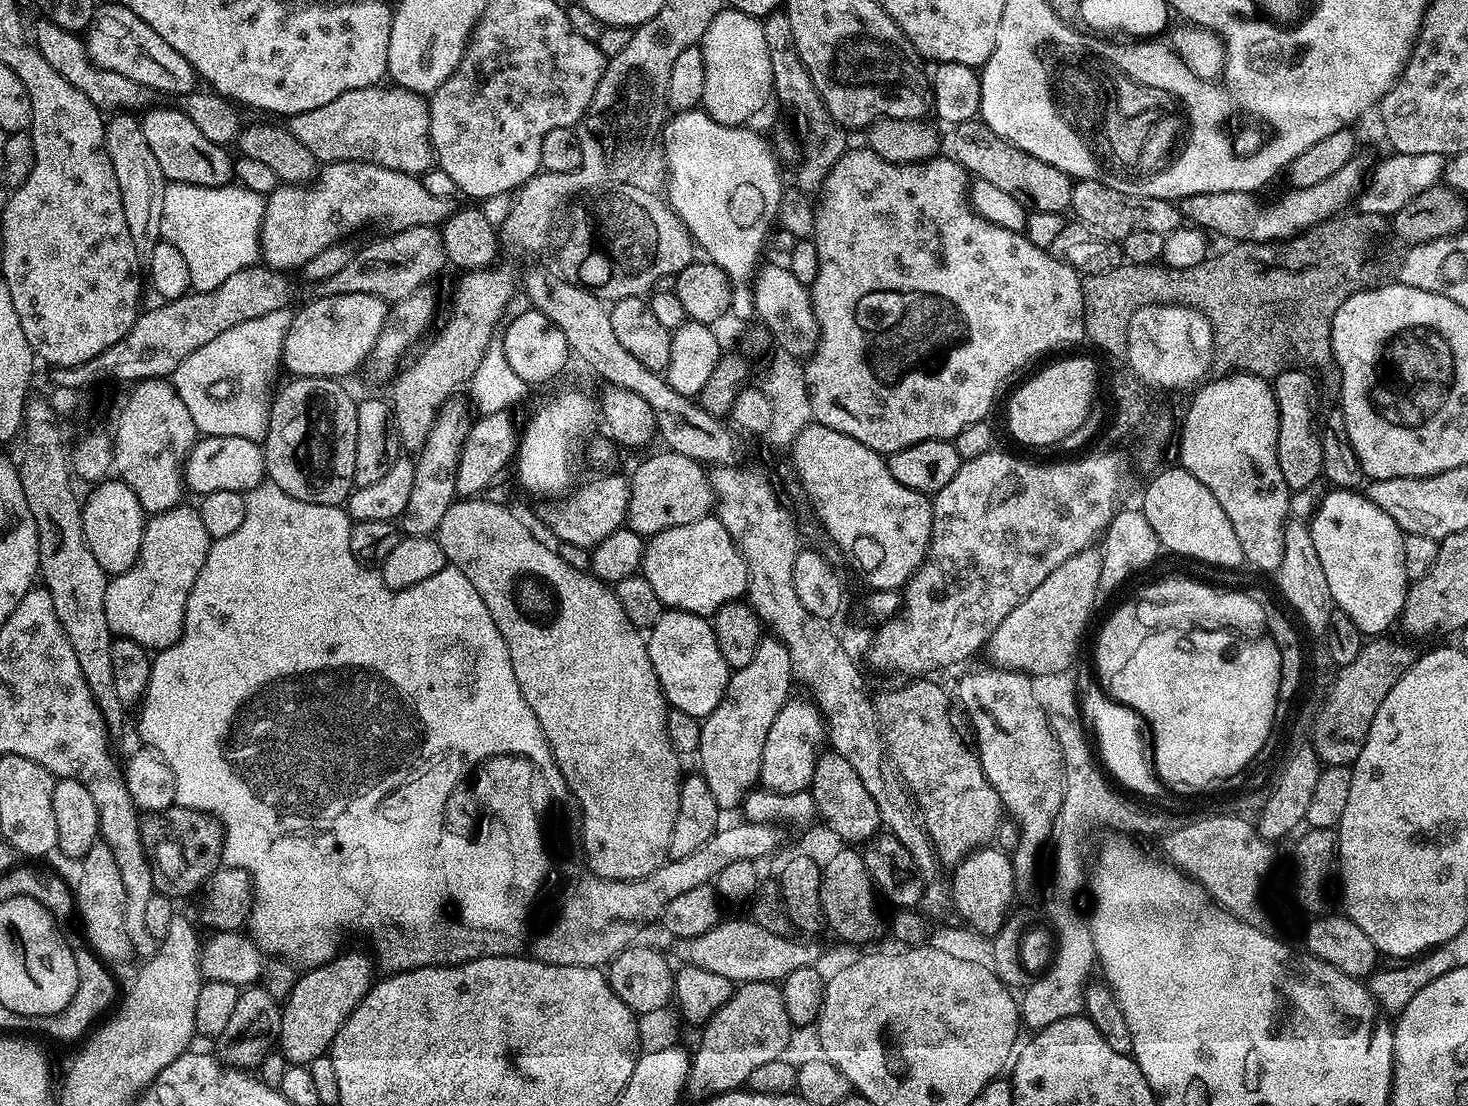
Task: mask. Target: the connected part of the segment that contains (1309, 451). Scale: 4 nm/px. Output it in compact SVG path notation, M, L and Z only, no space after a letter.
M1289 370L1281 372L1274 380L1274 391L1278 402L1278 466L1282 466L1282 478L1286 478L1286 486L1293 492L1304 492L1317 479L1321 479L1324 471L1322 462L1322 446L1317 429L1312 429L1312 408L1308 403L1312 400L1312 380L1304 372Z

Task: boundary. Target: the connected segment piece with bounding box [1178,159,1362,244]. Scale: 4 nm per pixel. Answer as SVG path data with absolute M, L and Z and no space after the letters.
M1359 159L1351 160L1338 170L1338 174L1330 174L1326 182L1318 182L1318 186L1306 186L1305 188L1295 187L1292 193L1288 192L1277 204L1272 204L1266 208L1260 207L1257 197L1250 192L1207 192L1206 194L1190 194L1185 200L1179 201L1178 207L1180 215L1191 227L1203 230L1212 234L1217 232L1220 236L1229 236L1232 242L1255 242L1266 244L1270 240L1287 240L1290 236L1296 236L1299 232L1304 232L1307 228L1313 228L1315 224L1321 224L1324 220L1333 219L1341 215L1344 203L1360 190L1362 186L1362 176L1360 180Z

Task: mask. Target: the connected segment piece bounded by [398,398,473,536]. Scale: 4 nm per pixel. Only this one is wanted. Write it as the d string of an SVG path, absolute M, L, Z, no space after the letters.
M453 398L444 404L432 427L428 442L415 457L414 487L410 489L410 502L400 515L398 527L404 536L432 536L438 530L446 510L450 510L456 495L456 466L466 434L472 429L473 417L468 416L470 408L460 398Z

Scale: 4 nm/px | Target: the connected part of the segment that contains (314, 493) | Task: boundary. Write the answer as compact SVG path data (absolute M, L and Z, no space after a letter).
M298 376L289 379L289 384L281 390L276 396L276 401L272 400L268 410L268 433L262 442L264 449L264 471L269 481L273 480L275 487L279 491L288 495L290 500L301 500L310 502L313 506L330 508L340 506L347 501L348 496L352 493L356 479L354 478L354 454L358 446L358 414L356 413L357 401L350 398L346 391L340 385L339 379L329 378L326 376Z

